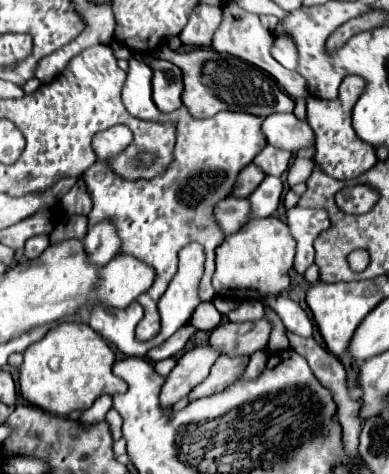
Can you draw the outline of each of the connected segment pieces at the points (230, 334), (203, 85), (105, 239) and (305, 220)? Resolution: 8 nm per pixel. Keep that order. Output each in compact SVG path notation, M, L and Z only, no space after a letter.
M266 318L258 322L224 322L208 338L212 348L220 348L224 356L252 356L256 350L268 344L270 322Z
M166 44L158 48L156 56L170 60L182 70L182 82L184 82L182 102L194 118L210 118L220 110L238 110L238 112L248 112L262 118L274 112L294 110L294 100L288 94L284 94L264 70L240 58L220 54L212 48L198 48L198 50L183 53L171 50Z
M100 222L92 226L86 238L82 240L82 244L84 244L84 250L88 252L88 260L92 260L92 264L96 266L104 266L108 260L112 260L112 256L120 248L118 234L114 226L108 222Z
M290 208L288 210L288 226L290 234L296 240L296 258L294 270L296 274L304 274L310 264L314 264L314 238L330 228L328 214L324 210L310 210L310 208Z

